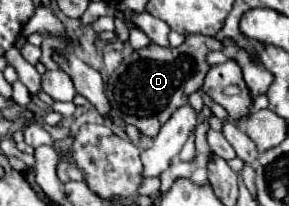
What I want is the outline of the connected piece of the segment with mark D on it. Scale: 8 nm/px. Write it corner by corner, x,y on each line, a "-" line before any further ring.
188,35
178,49
150,43
148,47
134,51
120,63
120,67
110,75
106,83
106,95
110,99
112,111
124,123
138,127
142,135
156,137
170,115
178,107
186,105
188,95
196,93
202,87
204,77
210,71
206,55
218,49
222,49
222,43
214,37

